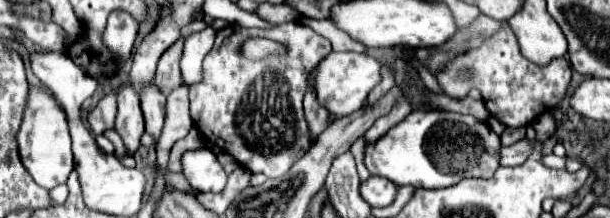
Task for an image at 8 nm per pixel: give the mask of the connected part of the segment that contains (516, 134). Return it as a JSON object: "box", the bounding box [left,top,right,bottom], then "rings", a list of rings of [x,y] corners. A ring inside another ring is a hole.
{"box":[501,127,525,147],"rings":[[[507,127],[507,129],[503,131],[503,135],[501,135],[501,143],[507,147],[507,145],[513,145],[513,143],[521,141],[523,137],[525,137],[525,127],[515,127],[515,129]]]}

